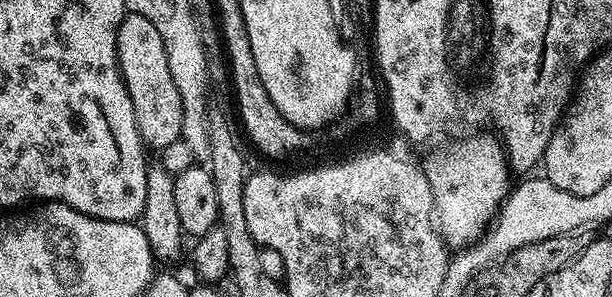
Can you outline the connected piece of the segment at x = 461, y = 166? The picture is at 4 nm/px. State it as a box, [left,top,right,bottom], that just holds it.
[425,134,513,250]

